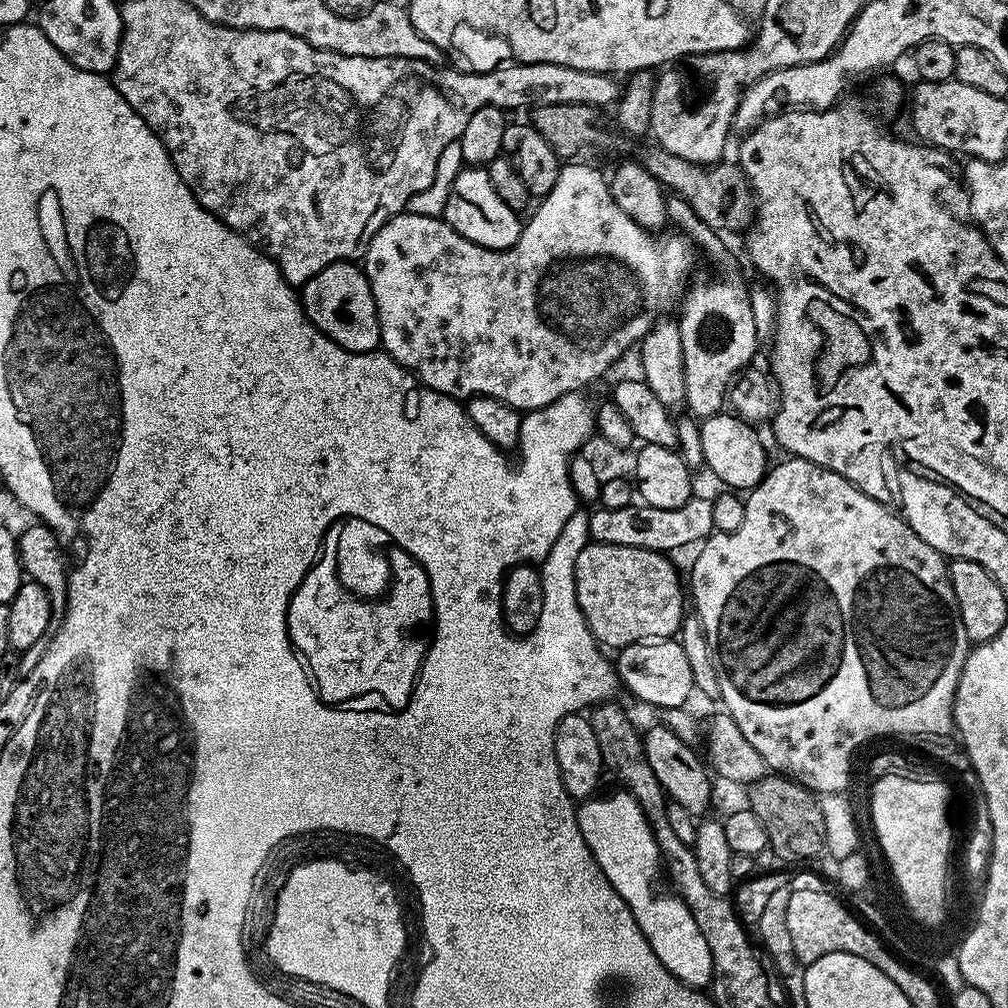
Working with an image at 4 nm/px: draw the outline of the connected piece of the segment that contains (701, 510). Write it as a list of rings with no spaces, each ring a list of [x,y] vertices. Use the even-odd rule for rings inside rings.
[[[693,496],[682,507],[674,510],[663,510],[645,504],[631,504],[626,507],[597,507],[591,511],[589,518],[589,534],[593,543],[634,546],[654,550],[655,552],[671,553],[670,550],[686,543],[698,544],[706,540],[714,530],[712,500]]]

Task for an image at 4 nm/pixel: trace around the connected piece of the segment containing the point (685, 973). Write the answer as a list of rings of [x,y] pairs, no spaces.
[[[619,791],[601,800],[589,798],[579,805],[576,821],[582,830],[582,838],[586,846],[590,846],[590,854],[594,854],[610,886],[614,886],[630,906],[646,942],[650,942],[650,950],[658,954],[662,966],[684,984],[707,989],[714,975],[710,946],[706,946],[706,938],[702,938],[702,930],[698,930],[698,922],[694,922],[694,914],[690,914],[679,896],[652,896],[656,871],[662,868],[660,848],[640,804],[631,792]]]

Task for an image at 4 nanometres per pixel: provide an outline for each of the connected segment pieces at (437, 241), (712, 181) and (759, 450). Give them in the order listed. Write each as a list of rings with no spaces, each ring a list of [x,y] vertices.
[[[568,162],[561,167],[553,189],[535,205],[536,213],[534,208],[527,217],[529,220],[521,227],[518,242],[514,247],[504,248],[501,252],[493,248],[483,248],[462,238],[462,234],[455,232],[438,216],[423,216],[405,210],[399,216],[392,216],[381,226],[378,234],[374,234],[368,244],[368,249],[364,251],[362,267],[370,282],[370,290],[374,294],[378,310],[380,342],[390,359],[401,364],[420,383],[436,392],[455,396],[461,402],[474,396],[489,396],[510,405],[521,414],[527,414],[550,406],[550,402],[571,392],[580,392],[587,384],[594,383],[623,352],[628,352],[631,348],[633,351],[639,345],[653,324],[661,319],[662,314],[667,313],[664,312],[667,308],[675,309],[681,303],[686,291],[684,279],[692,272],[693,245],[680,234],[668,236],[665,240],[656,240],[660,238],[645,232],[630,218],[626,218],[622,210],[618,210],[618,202],[614,202],[606,176],[588,164],[576,163],[580,162]]]
[[[651,146],[642,155],[644,168],[669,193],[683,198],[692,207],[694,214],[706,222],[706,226],[716,229],[721,234],[727,232],[743,233],[754,220],[754,197],[746,174],[739,163],[721,162],[711,166],[691,164],[684,158],[670,154],[664,148]]]
[[[721,410],[715,416],[706,416],[699,421],[700,441],[702,442],[702,454],[707,471],[712,471],[718,479],[732,490],[751,490],[756,487],[764,478],[765,472],[770,467],[768,452],[764,449],[764,444],[760,441],[760,436],[755,432],[757,430],[751,423],[743,420],[740,416],[733,414],[728,410]]]

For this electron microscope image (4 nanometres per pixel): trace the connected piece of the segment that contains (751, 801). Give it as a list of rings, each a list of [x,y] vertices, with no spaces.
[[[765,774],[747,789],[747,807],[766,826],[768,843],[777,857],[789,856],[792,860],[812,860],[826,848],[826,835],[820,801],[807,788],[795,780],[779,774]]]

